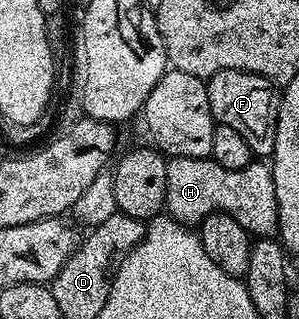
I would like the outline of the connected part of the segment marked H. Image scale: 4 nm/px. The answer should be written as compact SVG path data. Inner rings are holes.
M169 158L167 161L167 192L165 193L165 210L177 222L186 224L199 224L207 216L212 214L226 214L239 224L251 236L273 236L277 229L277 197L275 196L275 180L273 171L264 161L255 160L247 164L247 168L232 170L215 164L212 158Z

